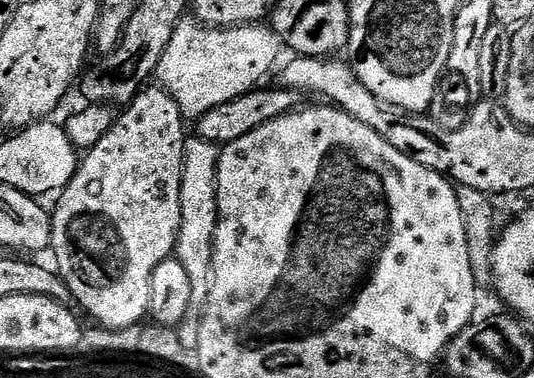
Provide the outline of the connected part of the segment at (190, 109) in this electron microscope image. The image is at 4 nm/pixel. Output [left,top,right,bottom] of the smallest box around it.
[156,22,283,118]

